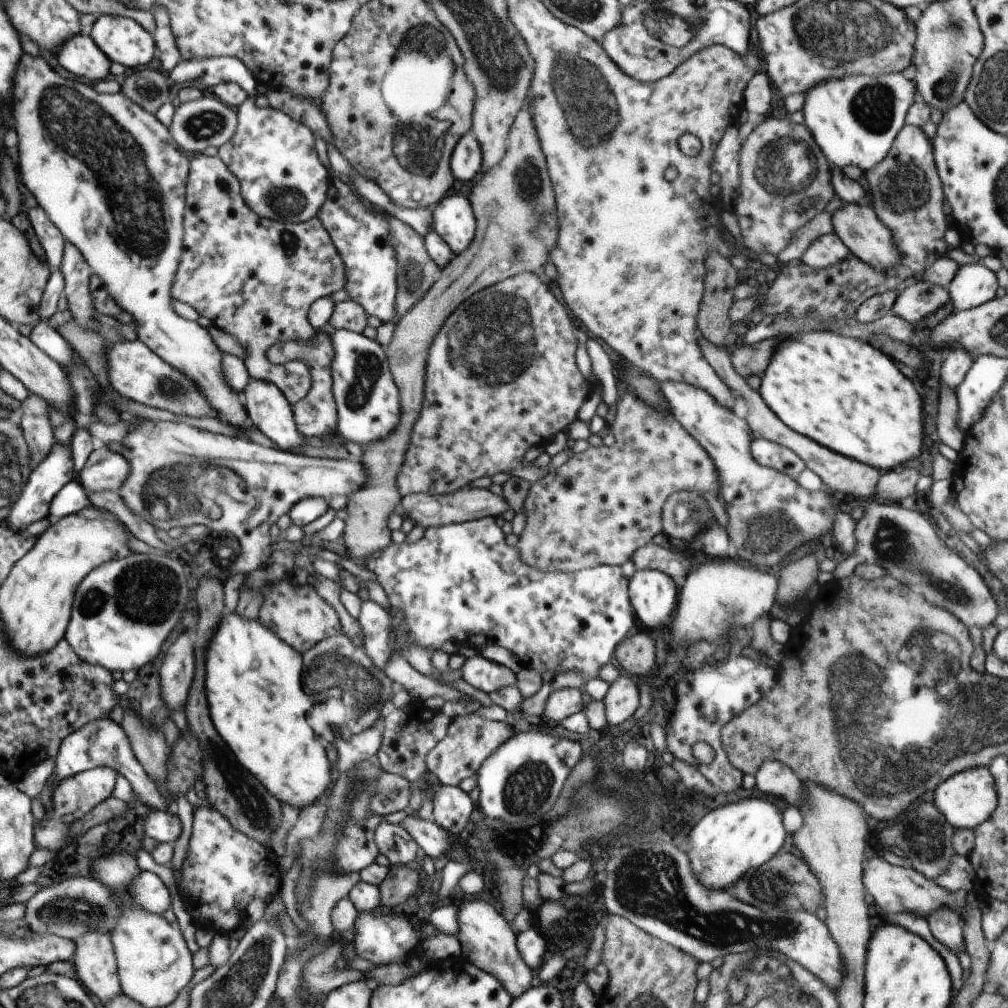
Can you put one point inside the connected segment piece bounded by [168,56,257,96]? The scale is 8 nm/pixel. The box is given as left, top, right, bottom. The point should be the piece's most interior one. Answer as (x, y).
(211, 71)

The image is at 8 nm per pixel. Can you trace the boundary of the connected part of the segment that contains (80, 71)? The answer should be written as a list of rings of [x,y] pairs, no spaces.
[[[80,32],[58,48],[59,64],[78,78],[106,80],[112,76],[112,61],[96,46],[90,35]]]

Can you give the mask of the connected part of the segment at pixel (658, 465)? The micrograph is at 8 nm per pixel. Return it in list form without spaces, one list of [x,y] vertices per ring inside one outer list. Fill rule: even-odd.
[[[630,390],[618,398],[616,405],[616,414],[614,420],[611,421],[611,431],[614,434],[615,443],[611,447],[605,445],[592,447],[589,446],[584,452],[574,453],[560,468],[553,469],[544,478],[531,483],[525,501],[522,504],[522,510],[526,515],[526,525],[519,536],[519,540],[515,547],[520,552],[520,560],[530,566],[536,568],[540,572],[578,572],[579,570],[594,568],[600,565],[621,566],[630,560],[632,554],[641,546],[646,546],[652,538],[658,533],[663,533],[662,507],[666,499],[678,490],[696,490],[696,492],[716,492],[720,488],[718,480],[718,472],[714,468],[712,458],[708,456],[698,441],[686,432],[680,423],[672,416],[660,414],[656,408],[652,408],[652,404],[646,404],[644,400],[640,400],[636,394],[632,394]]]

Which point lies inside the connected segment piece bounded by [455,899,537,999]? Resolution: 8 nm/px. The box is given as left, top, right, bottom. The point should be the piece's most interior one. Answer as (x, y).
(489, 942)

